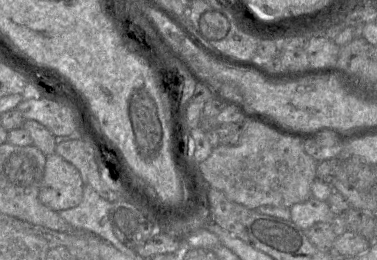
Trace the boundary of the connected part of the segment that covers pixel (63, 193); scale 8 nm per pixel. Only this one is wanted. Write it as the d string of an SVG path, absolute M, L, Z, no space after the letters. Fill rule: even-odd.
M57 153L46 156L39 200L54 211L78 206L84 184L79 170Z

